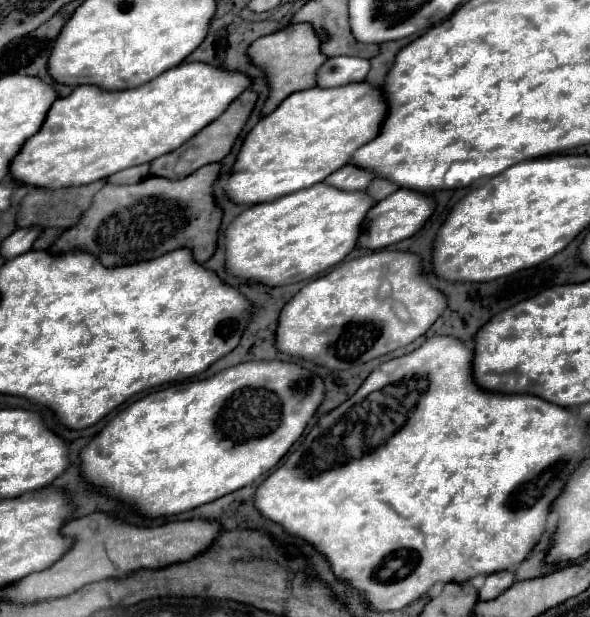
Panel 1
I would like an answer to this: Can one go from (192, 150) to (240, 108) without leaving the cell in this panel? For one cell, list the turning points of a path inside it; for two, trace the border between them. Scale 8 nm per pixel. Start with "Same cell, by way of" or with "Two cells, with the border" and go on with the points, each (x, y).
Same cell, by way of (214, 136)

